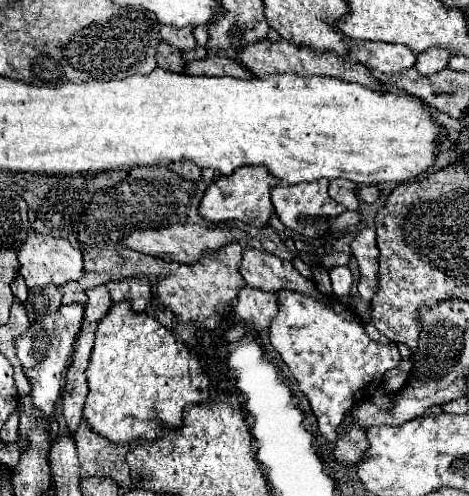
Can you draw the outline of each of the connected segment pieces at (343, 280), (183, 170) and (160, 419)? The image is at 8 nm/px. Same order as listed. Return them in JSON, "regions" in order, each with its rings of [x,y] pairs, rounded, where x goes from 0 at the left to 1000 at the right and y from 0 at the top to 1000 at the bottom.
{"regions":[[[[716,536],[704,544],[704,565],[708,565],[708,581],[716,597],[738,597],[746,593],[751,581],[751,548],[742,544],[742,536]]],[[[375,327],[371,331],[371,347],[375,351],[384,351],[388,359],[397,359],[397,363],[414,363],[414,367],[422,367],[426,359],[431,359],[431,347],[426,347],[426,339],[418,335],[418,331],[409,331],[409,327]]],[[[252,609],[213,645],[205,661],[205,685],[183,746],[192,794],[179,815],[179,847],[200,875],[230,883],[243,895],[281,895],[294,887],[337,887],[350,867],[384,863],[392,823],[401,815],[443,810],[443,758],[426,742],[422,726],[405,718],[401,702],[371,681],[337,645],[316,633],[286,633],[277,609]]]]}

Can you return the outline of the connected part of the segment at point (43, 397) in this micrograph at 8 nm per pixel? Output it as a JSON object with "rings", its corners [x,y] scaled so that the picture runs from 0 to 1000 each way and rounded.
{"rings":[[[175,613],[128,617],[124,629],[90,641],[85,649],[72,649],[64,657],[64,665],[47,681],[34,681],[38,722],[43,722],[43,730],[51,738],[51,754],[68,770],[68,790],[64,790],[68,810],[85,827],[85,835],[94,843],[111,835],[111,827],[115,827],[115,819],[119,819],[119,810],[128,802],[136,746],[145,742],[166,665],[175,661],[175,633],[179,633]]]}

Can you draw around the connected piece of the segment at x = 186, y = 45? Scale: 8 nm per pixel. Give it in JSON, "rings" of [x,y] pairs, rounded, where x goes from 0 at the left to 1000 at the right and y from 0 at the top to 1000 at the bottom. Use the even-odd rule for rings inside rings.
{"rings":[[[345,52],[341,56],[345,81],[384,105],[401,105],[418,93],[418,81],[409,73],[409,56],[371,56],[371,52]]]}

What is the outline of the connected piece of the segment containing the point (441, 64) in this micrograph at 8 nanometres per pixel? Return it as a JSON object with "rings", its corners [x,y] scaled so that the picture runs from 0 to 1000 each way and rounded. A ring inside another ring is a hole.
{"rings":[[[930,97],[930,101],[913,101],[913,105],[904,105],[904,109],[891,109],[883,137],[887,137],[896,149],[930,149],[934,141],[951,137],[955,117],[959,117],[955,101],[934,101],[934,97]]]}

